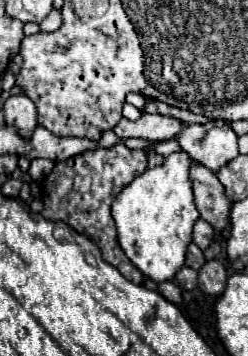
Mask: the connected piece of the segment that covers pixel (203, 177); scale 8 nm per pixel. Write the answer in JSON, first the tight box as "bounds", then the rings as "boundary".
{"bounds":[191,163,231,229],"boundary":[[[201,163],[191,165],[191,181],[195,193],[195,205],[201,219],[211,223],[215,229],[225,229],[229,225],[231,201],[225,195],[225,187],[219,183],[217,175],[203,167]]]}

